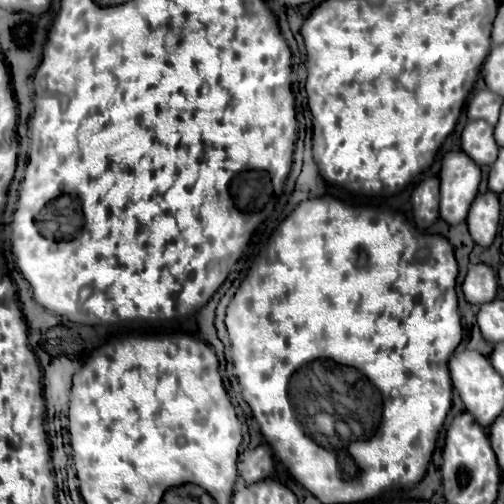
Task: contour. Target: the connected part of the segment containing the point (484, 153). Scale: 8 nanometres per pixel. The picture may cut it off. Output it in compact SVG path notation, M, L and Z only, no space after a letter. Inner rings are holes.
M470 121L462 133L462 151L478 165L492 165L498 157L494 127L484 121Z

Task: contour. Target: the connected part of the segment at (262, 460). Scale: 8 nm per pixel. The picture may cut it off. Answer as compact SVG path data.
M262 443L256 449L248 451L244 457L240 457L238 473L246 481L246 485L268 479L274 473L272 449L266 443Z

